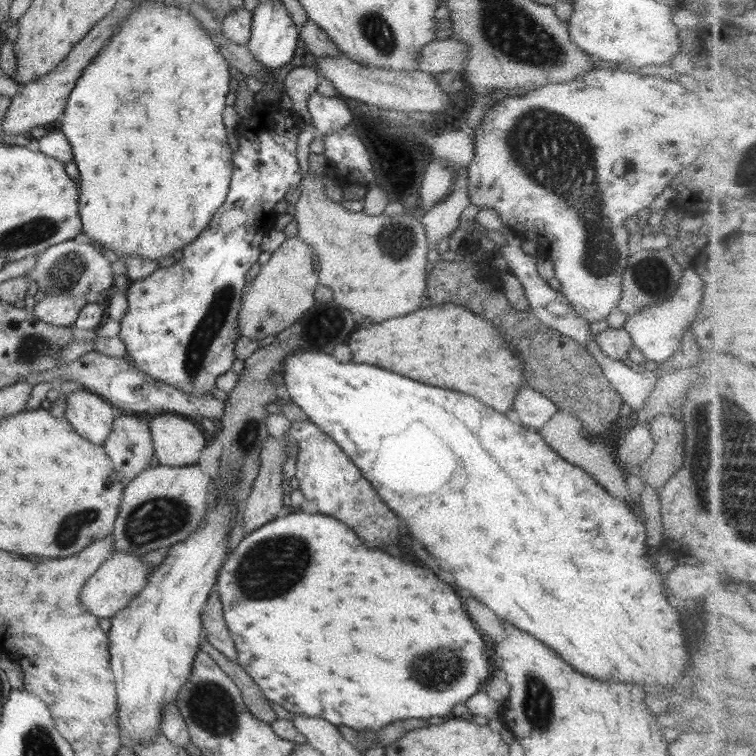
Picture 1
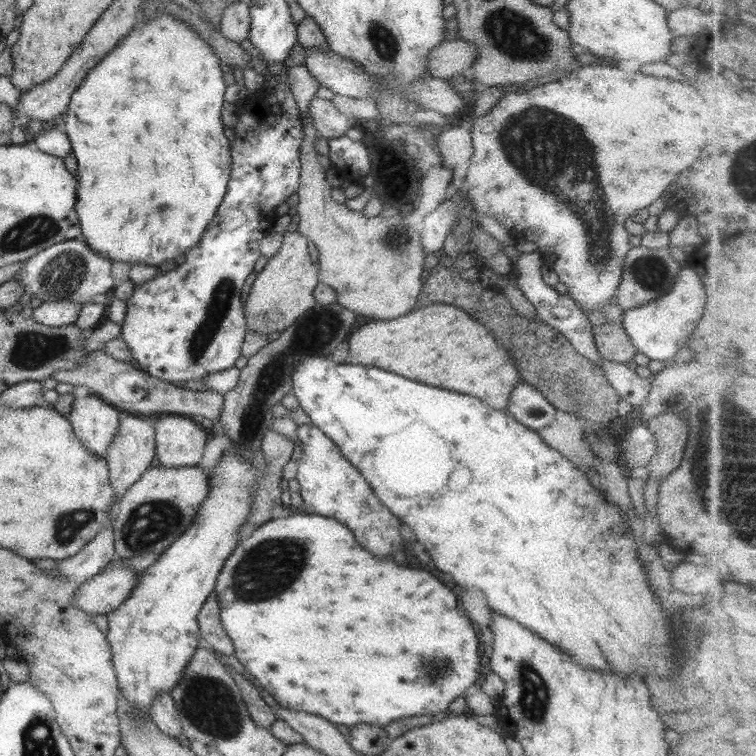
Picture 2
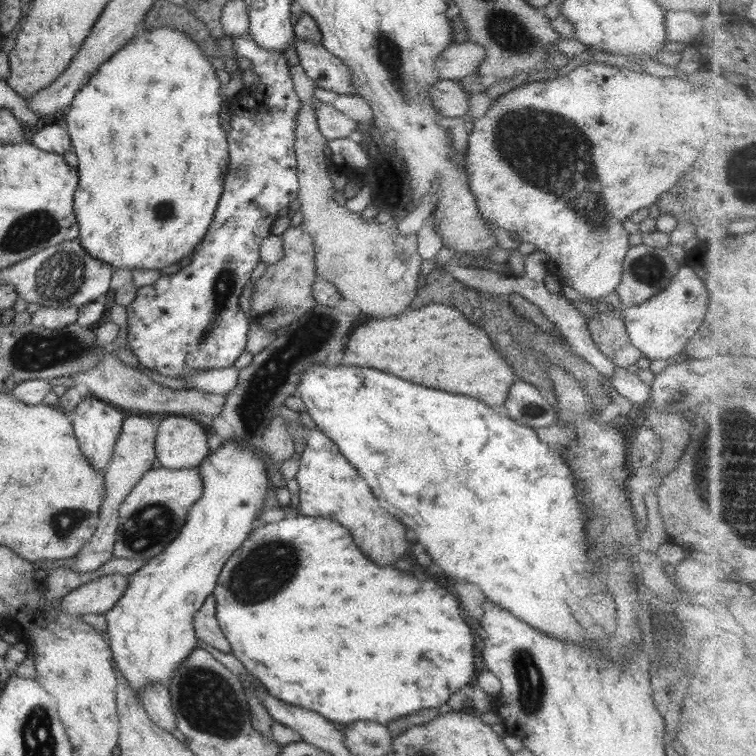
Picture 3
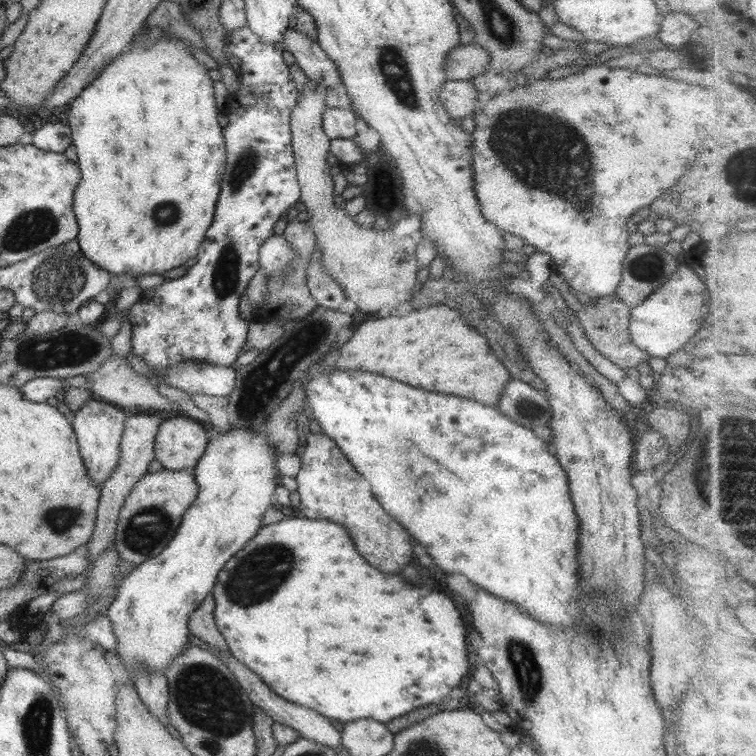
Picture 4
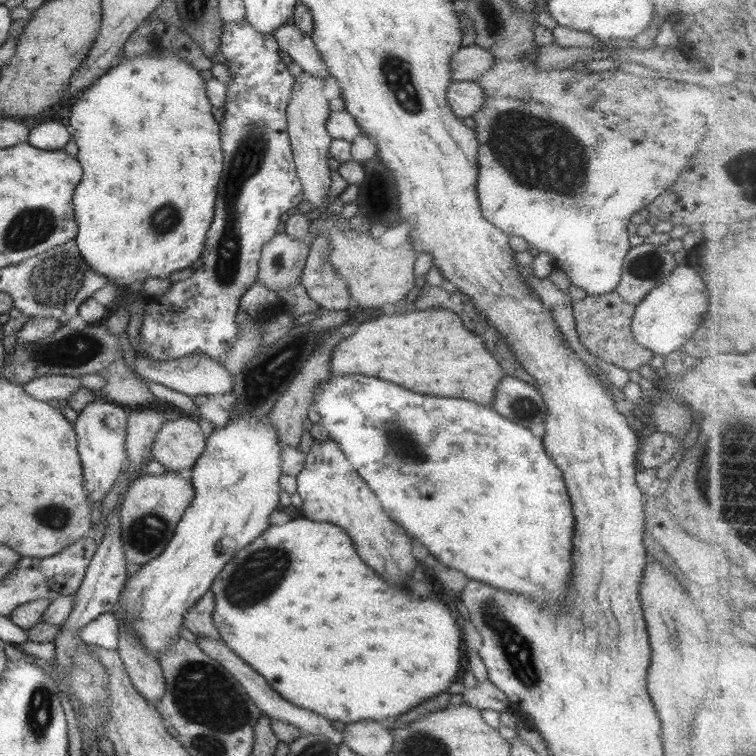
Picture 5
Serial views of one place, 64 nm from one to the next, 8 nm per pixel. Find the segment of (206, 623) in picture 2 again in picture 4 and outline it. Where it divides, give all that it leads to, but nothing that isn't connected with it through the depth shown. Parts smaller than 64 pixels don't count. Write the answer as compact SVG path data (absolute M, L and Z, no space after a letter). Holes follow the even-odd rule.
M208 594L202 600L202 604L199 604L198 608L189 614L188 629L193 636L200 638L211 647L216 646L220 650L229 650L225 638L215 624L214 610L215 598Z

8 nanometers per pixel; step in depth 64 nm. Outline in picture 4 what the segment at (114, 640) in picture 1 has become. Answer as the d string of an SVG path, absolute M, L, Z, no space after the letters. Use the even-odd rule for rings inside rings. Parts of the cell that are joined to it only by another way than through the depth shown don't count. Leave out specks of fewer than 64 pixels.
M230 427L222 436L209 440L206 452L192 470L199 487L198 496L184 513L175 537L158 556L140 563L124 576L116 598L106 612L116 636L114 652L120 656L132 679L136 670L164 673L170 660L174 660L174 656L191 643L189 614L211 594L224 565L258 534L267 508L276 505L274 494L278 484L274 479L278 472L278 456L265 431Z

